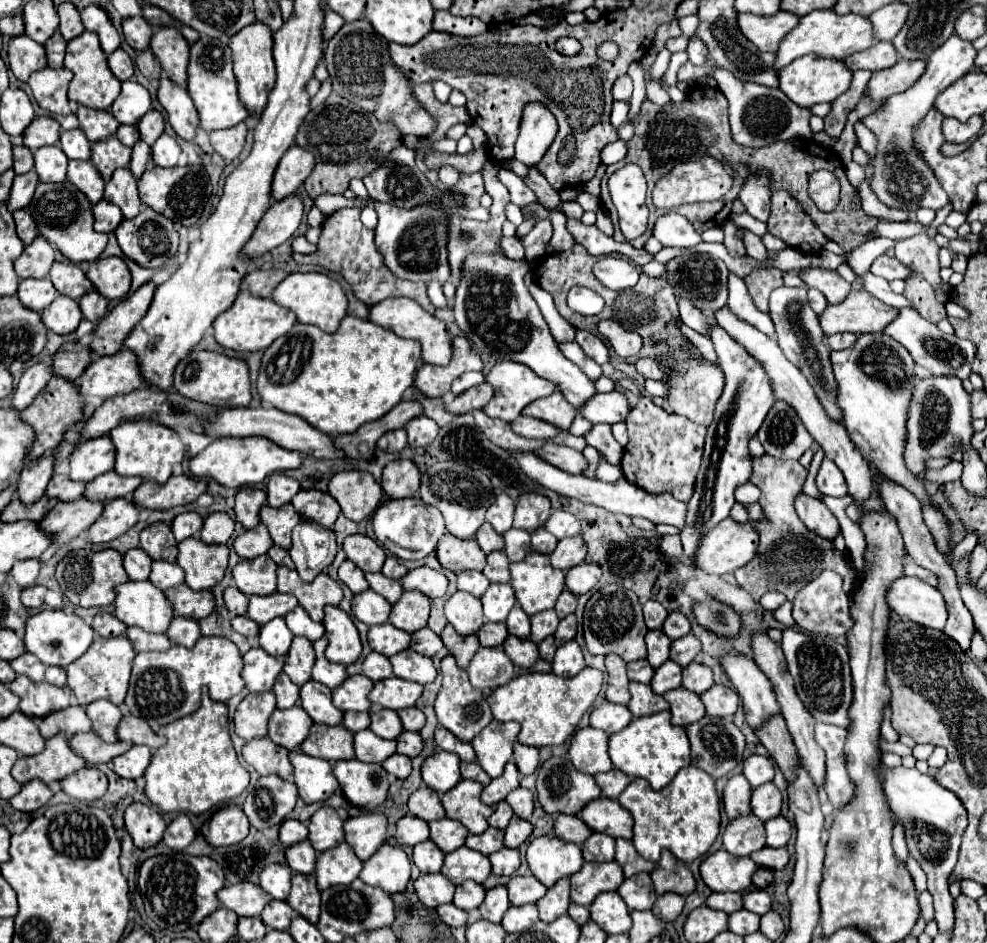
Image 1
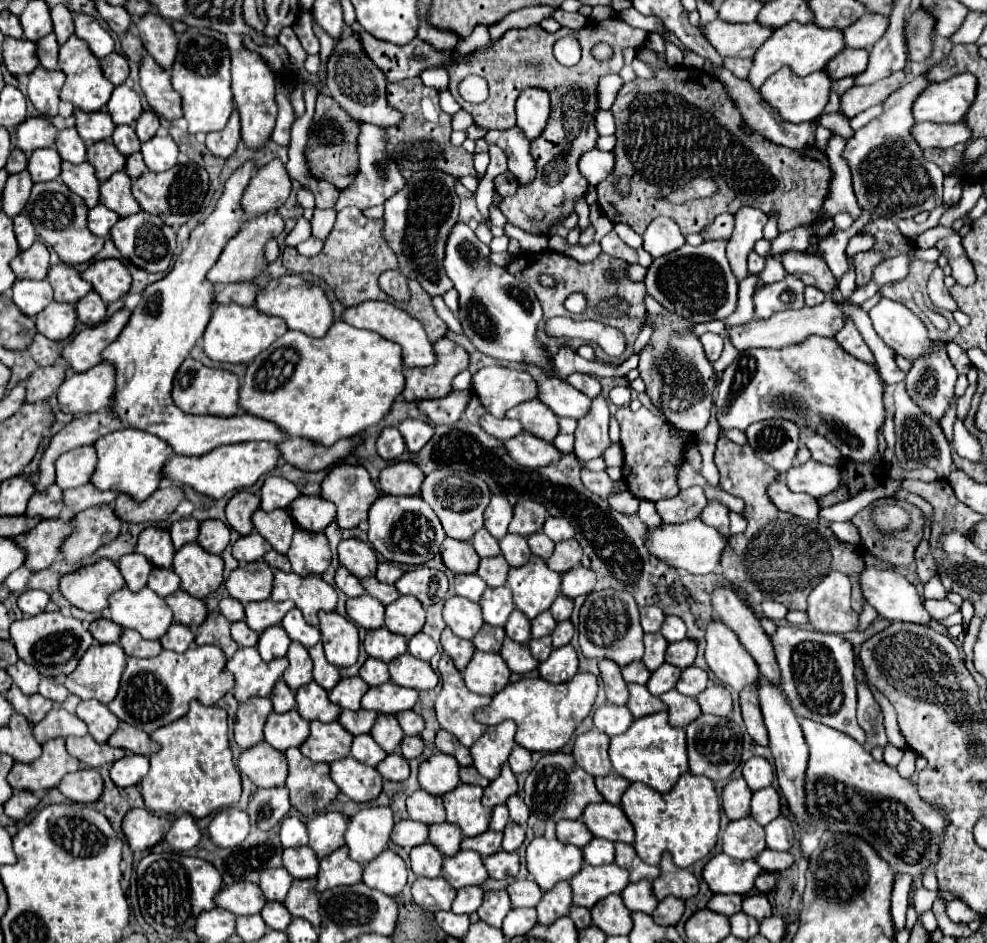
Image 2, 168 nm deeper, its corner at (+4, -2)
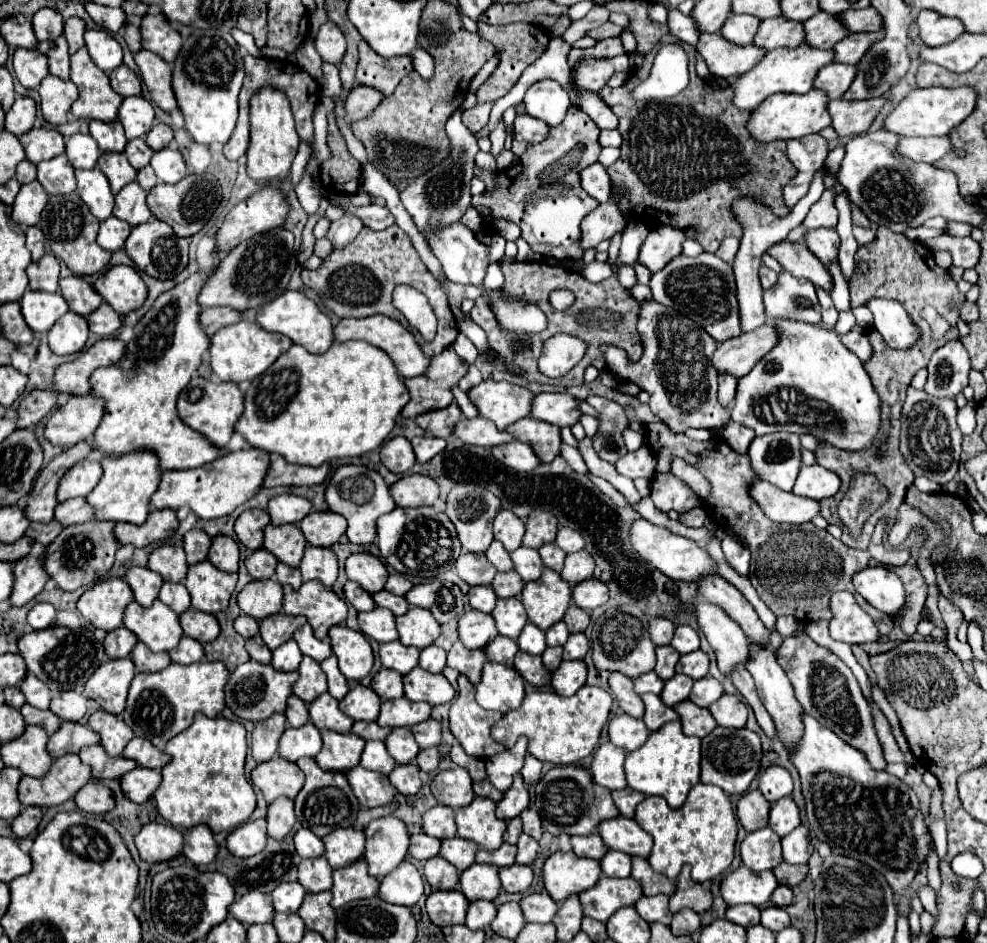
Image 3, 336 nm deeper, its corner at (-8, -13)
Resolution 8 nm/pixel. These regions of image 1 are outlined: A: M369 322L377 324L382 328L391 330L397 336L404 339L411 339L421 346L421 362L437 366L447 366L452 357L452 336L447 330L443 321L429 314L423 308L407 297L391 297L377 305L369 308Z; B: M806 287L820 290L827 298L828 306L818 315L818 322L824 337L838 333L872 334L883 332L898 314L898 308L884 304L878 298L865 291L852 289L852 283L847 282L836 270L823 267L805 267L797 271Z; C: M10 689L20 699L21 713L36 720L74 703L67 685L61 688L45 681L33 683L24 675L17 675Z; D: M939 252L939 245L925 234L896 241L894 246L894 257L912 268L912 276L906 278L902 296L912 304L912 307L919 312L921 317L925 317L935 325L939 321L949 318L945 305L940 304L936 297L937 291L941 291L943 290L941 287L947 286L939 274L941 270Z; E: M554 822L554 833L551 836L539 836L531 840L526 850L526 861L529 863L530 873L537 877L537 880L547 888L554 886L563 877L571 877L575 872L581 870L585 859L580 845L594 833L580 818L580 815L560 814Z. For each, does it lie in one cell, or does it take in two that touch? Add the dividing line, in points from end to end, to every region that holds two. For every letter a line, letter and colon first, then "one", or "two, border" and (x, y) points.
A: one
B: two, border (851, 288), (841, 301), (836, 304), (828, 304)
C: one
D: two, border (912, 274), (920, 273), (937, 290)
E: two, border (552, 835), (566, 841), (579, 845)

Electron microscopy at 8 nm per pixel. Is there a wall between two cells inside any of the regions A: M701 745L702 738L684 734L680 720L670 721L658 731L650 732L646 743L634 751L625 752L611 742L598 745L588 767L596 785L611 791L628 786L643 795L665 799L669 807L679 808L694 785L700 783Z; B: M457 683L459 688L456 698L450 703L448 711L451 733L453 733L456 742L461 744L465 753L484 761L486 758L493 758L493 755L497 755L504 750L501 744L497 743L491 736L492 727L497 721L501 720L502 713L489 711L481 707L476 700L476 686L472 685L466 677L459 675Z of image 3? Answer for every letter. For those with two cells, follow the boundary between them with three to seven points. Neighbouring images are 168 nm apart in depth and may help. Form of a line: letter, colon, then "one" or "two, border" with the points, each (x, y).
A: two, border (626, 752), (623, 770), (628, 785)
B: one

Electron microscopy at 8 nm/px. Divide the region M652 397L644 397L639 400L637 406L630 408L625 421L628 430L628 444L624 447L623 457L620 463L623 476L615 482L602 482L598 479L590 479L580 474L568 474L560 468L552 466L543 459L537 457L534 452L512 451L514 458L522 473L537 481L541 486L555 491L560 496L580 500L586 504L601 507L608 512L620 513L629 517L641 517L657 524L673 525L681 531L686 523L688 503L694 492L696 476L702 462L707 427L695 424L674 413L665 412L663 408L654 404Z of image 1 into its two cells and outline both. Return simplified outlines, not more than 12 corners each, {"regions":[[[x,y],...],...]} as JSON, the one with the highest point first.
{"regions":[[[641,398],[622,474],[689,503],[707,427]],[[512,451],[522,473],[560,496],[681,531],[688,503],[624,476],[568,474]]]}

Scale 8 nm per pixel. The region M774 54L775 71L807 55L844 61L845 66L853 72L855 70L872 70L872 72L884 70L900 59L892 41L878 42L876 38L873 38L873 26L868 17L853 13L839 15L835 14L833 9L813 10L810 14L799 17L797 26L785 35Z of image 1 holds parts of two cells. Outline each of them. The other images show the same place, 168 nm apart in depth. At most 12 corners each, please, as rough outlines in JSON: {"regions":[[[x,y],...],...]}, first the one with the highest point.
{"regions":[[[813,10],[774,51],[779,71],[807,55],[844,61],[875,43],[868,17]],[[876,41],[844,58],[855,70],[876,72],[900,56],[892,41]]]}

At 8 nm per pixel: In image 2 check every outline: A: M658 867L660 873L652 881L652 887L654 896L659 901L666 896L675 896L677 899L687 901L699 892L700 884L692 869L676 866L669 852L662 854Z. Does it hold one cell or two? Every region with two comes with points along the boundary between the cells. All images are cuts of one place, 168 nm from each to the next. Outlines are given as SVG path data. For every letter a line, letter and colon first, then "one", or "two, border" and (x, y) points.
A: one

